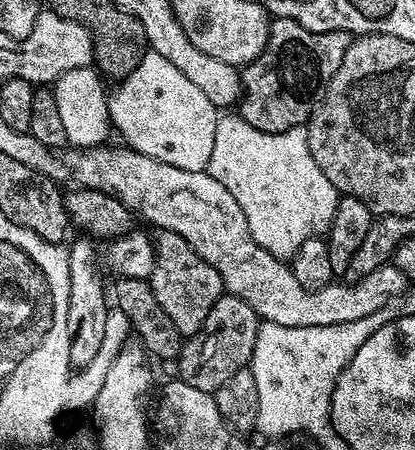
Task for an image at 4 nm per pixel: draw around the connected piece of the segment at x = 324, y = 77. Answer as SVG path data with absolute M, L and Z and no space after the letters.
M275 18L260 57L241 68L242 97L237 114L252 129L273 135L309 123L319 89L325 89L336 69L340 69L351 38L348 31L313 31L291 19Z

